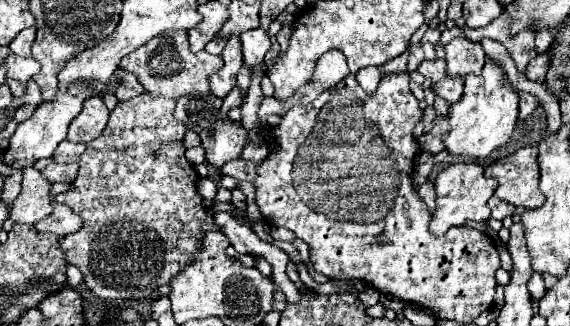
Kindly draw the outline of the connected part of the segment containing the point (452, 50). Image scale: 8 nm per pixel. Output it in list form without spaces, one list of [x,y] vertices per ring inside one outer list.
[[[454,38],[446,46],[446,76],[480,74],[486,62],[486,54],[478,42],[468,38]]]

